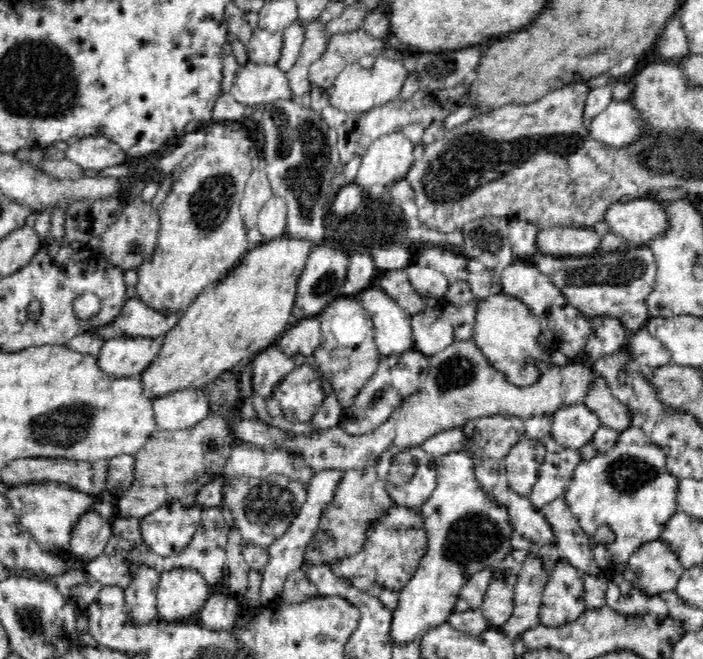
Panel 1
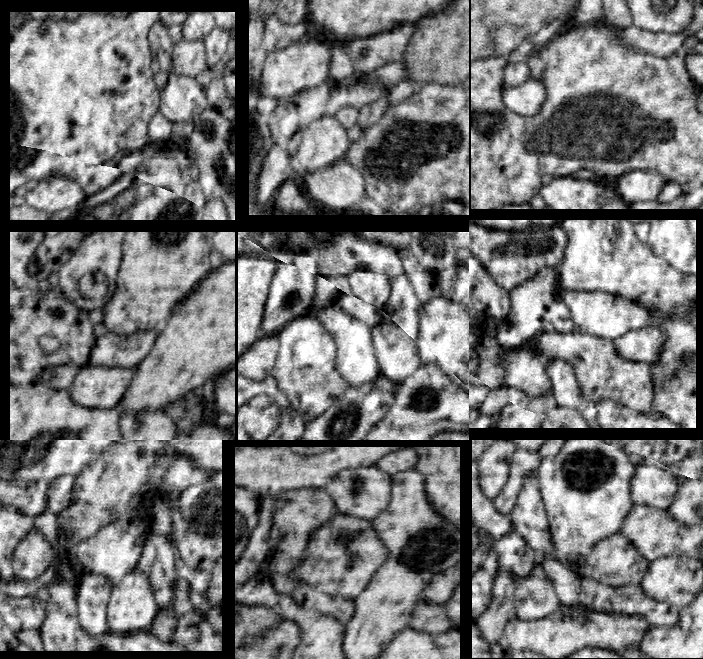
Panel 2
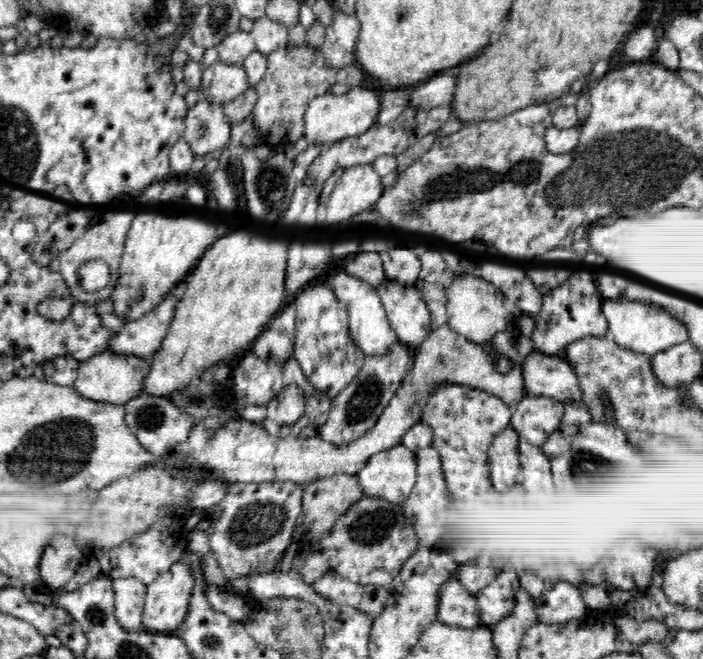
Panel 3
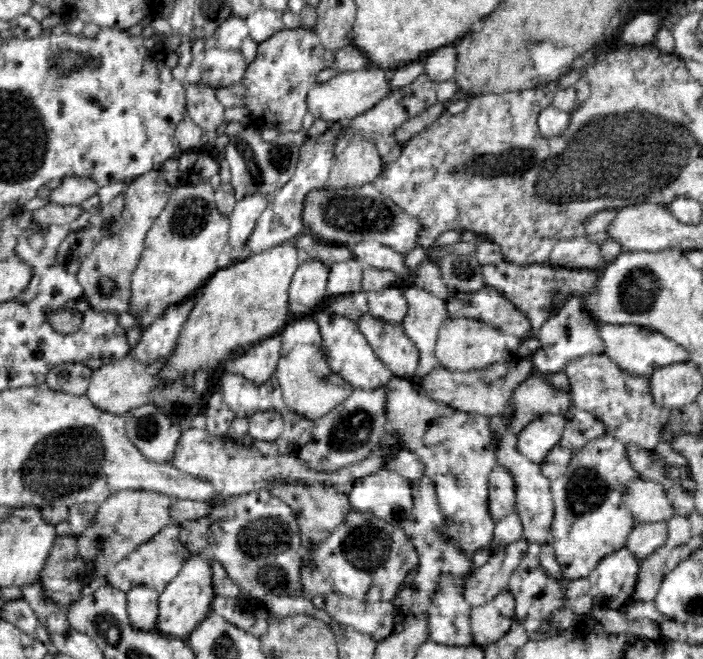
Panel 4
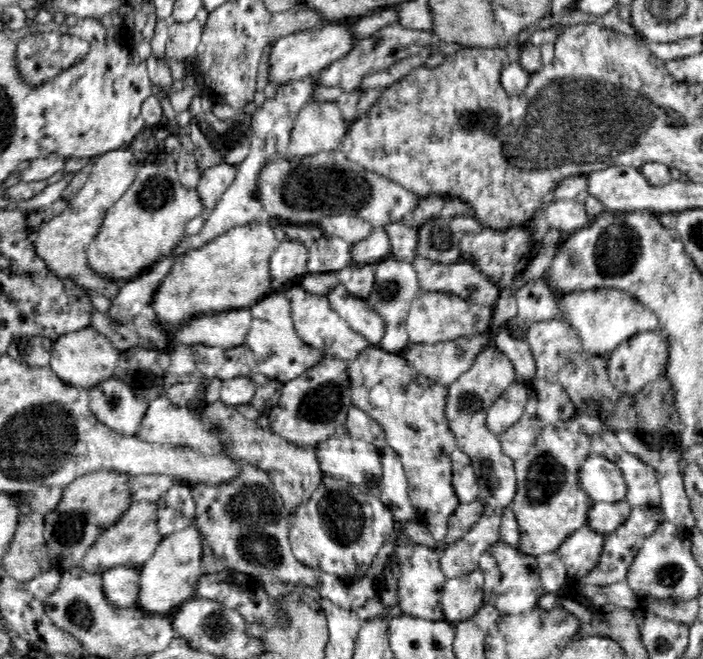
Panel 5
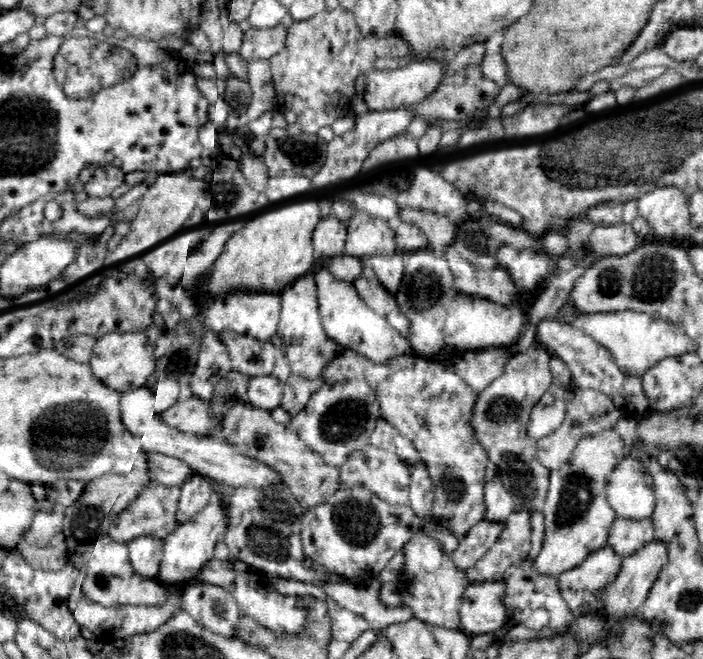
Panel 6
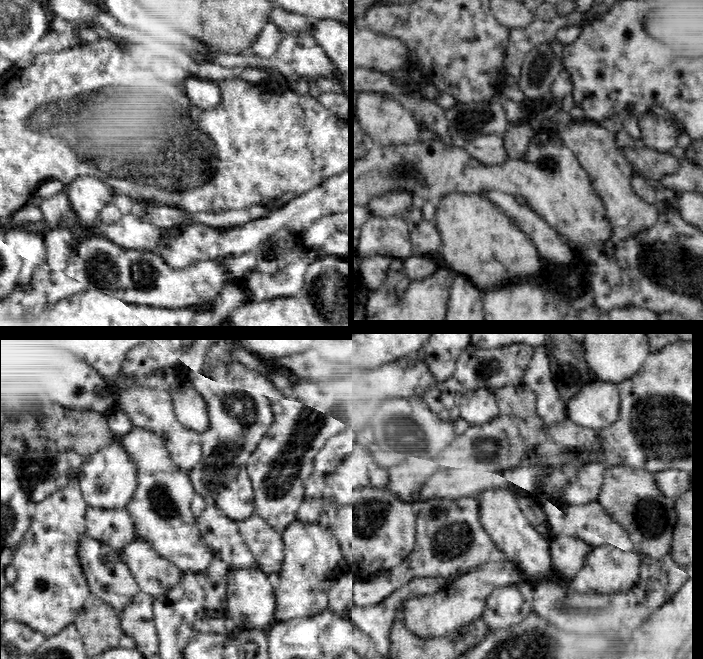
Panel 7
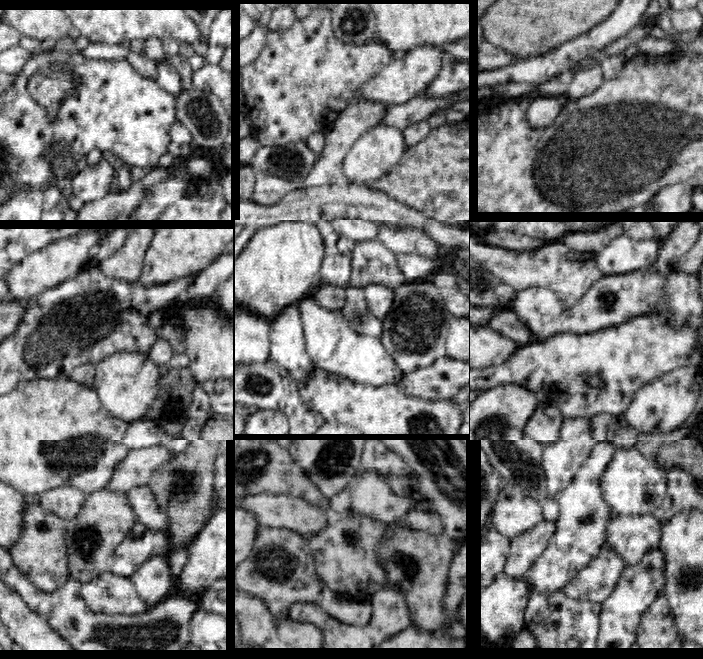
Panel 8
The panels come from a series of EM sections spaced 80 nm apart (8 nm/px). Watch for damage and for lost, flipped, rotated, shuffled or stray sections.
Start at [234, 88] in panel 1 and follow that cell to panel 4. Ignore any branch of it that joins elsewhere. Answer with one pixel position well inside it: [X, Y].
[204, 109]

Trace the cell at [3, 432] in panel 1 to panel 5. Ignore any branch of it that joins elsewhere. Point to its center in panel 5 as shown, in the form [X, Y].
[4, 426]

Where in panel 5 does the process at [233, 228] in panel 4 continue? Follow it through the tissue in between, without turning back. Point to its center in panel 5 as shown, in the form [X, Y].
[214, 182]

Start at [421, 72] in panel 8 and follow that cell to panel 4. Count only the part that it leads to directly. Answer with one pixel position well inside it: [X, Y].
[348, 95]

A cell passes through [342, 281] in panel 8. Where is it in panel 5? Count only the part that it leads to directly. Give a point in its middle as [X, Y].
[290, 259]

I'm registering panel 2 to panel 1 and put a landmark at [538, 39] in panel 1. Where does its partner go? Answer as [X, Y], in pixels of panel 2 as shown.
[457, 24]

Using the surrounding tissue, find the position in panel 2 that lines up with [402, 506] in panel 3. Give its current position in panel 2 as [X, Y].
[374, 522]

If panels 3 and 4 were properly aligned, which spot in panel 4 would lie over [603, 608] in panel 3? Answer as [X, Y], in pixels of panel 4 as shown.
[597, 618]

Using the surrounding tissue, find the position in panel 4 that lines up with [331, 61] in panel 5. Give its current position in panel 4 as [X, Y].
[379, 101]

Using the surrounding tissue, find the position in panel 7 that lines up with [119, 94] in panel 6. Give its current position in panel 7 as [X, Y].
[650, 50]

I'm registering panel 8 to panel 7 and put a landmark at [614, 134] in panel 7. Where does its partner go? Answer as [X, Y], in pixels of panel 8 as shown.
[131, 186]

